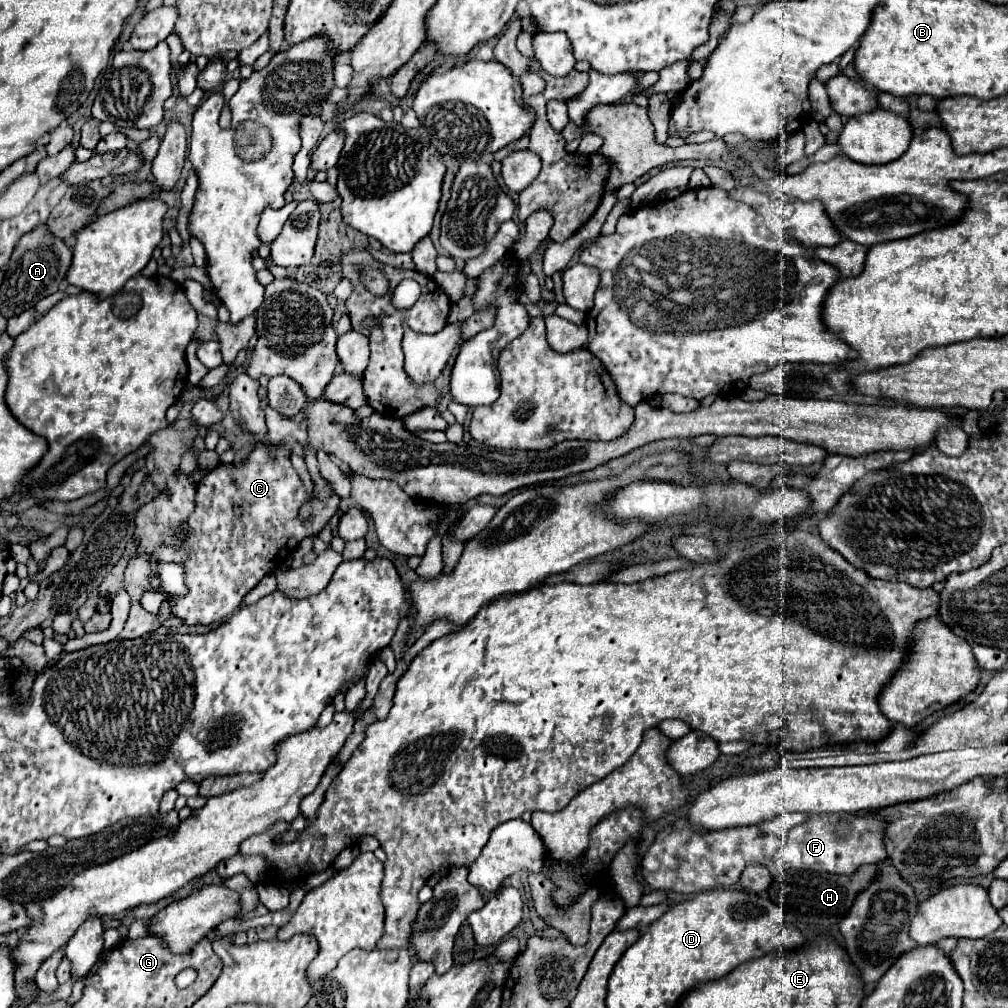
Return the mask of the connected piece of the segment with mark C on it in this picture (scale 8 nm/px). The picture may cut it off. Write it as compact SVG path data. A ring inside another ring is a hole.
M259 444L249 452L249 456L243 458L241 464L221 464L215 470L207 472L201 482L197 484L197 494L195 494L195 510L191 518L187 518L187 526L179 530L179 538L183 542L179 546L159 546L151 558L157 562L177 562L183 564L185 568L185 586L187 594L185 596L173 596L173 594L163 594L165 600L171 604L171 614L181 618L187 626L197 626L197 624L213 624L221 622L223 618L231 616L243 602L243 596L253 590L259 580L265 574L271 574L283 562L287 556L295 552L299 542L307 536L317 536L323 526L331 520L333 514L339 512L339 496L331 488L331 496L327 502L319 502L317 492L307 492L297 470L291 466L287 450L275 450L271 452L267 446ZM311 500L313 512L307 520L299 516L299 510L303 502ZM235 508L241 508L243 514L235 516Z

